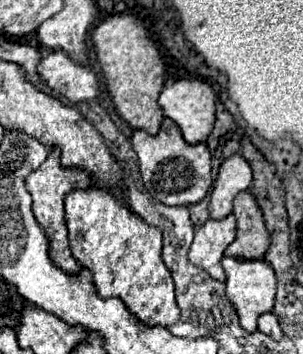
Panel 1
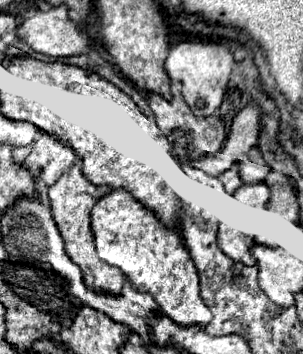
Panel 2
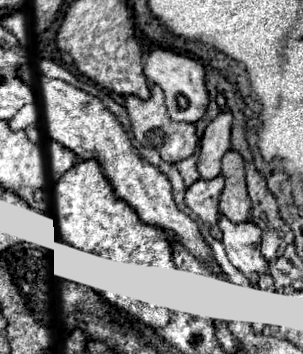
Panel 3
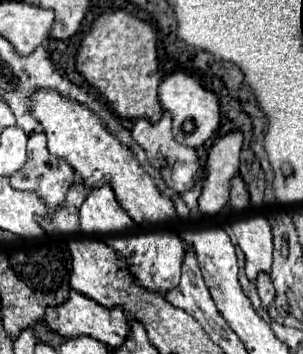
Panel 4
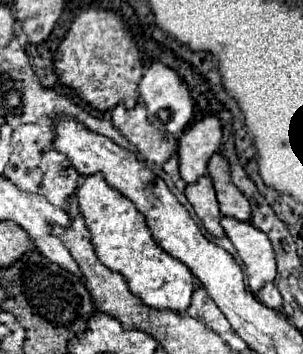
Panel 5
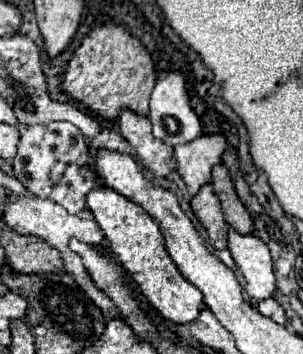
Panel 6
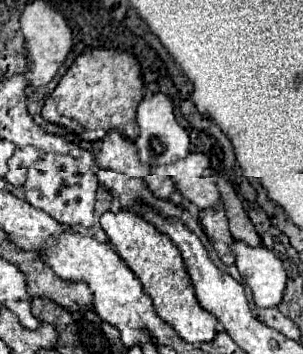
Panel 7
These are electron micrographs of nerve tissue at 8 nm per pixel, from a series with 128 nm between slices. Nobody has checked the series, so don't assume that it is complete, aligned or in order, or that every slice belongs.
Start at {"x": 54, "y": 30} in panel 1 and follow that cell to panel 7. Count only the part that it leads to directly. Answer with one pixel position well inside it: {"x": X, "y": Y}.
{"x": 49, "y": 39}

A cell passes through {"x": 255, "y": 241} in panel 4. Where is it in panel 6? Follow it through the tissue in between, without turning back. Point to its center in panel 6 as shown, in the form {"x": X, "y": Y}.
{"x": 255, "y": 260}

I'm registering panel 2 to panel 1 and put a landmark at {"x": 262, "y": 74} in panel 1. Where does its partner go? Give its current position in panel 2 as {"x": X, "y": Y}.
{"x": 282, "y": 11}

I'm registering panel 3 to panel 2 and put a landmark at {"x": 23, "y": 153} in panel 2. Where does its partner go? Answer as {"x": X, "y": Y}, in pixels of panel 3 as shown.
{"x": 27, "y": 112}

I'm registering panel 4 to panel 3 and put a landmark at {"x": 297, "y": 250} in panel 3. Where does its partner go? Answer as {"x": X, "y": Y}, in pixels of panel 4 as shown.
{"x": 302, "y": 240}

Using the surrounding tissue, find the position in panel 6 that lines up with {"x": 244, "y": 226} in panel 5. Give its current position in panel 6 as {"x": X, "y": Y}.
{"x": 251, "y": 238}

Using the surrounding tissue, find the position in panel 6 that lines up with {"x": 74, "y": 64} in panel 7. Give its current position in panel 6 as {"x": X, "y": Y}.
{"x": 83, "y": 48}

